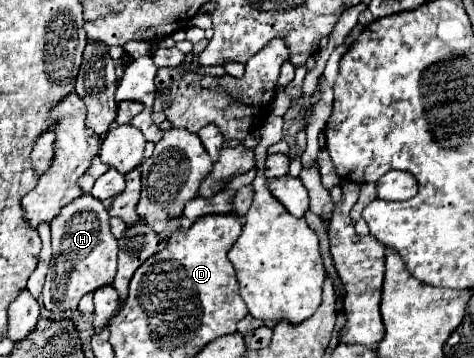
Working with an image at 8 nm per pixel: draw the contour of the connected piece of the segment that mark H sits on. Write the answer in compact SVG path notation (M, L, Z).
M82 194L62 206L52 220L52 260L42 292L42 302L50 312L58 314L76 308L86 292L112 282L116 274L118 244L110 232L108 218L110 216L98 198Z

